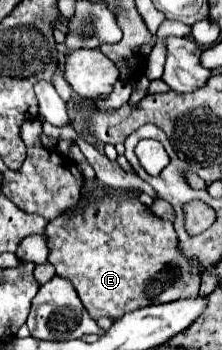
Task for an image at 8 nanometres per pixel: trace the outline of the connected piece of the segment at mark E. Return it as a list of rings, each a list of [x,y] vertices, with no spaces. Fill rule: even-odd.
[[[85,181],[81,187],[81,199],[73,209],[67,209],[57,219],[49,221],[45,227],[49,263],[55,267],[57,275],[69,279],[83,301],[91,317],[123,317],[129,311],[155,303],[171,303],[179,299],[195,299],[199,291],[199,263],[189,261],[177,249],[177,233],[171,221],[159,219],[149,207],[145,207],[137,197],[127,195],[123,189],[113,189],[103,183]],[[95,187],[103,187],[99,199],[89,199]]]

